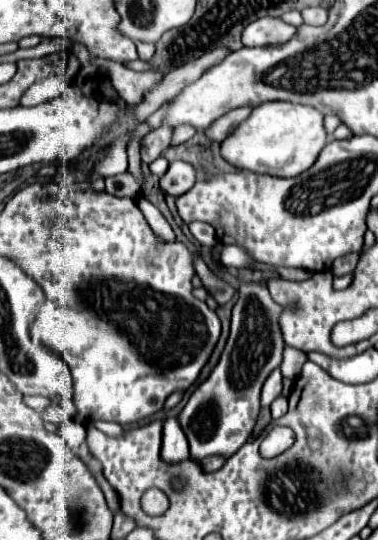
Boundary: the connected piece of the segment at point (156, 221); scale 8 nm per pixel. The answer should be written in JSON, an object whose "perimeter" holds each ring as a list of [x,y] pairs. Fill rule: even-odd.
{"perimeter":[[[139,198],[137,204],[139,204],[141,212],[145,214],[145,218],[147,218],[151,230],[155,232],[155,236],[161,238],[163,242],[165,242],[165,240],[167,240],[167,242],[175,242],[175,232],[171,230],[171,226],[169,226],[167,220],[163,218],[163,214],[161,214],[147,198]]]}

